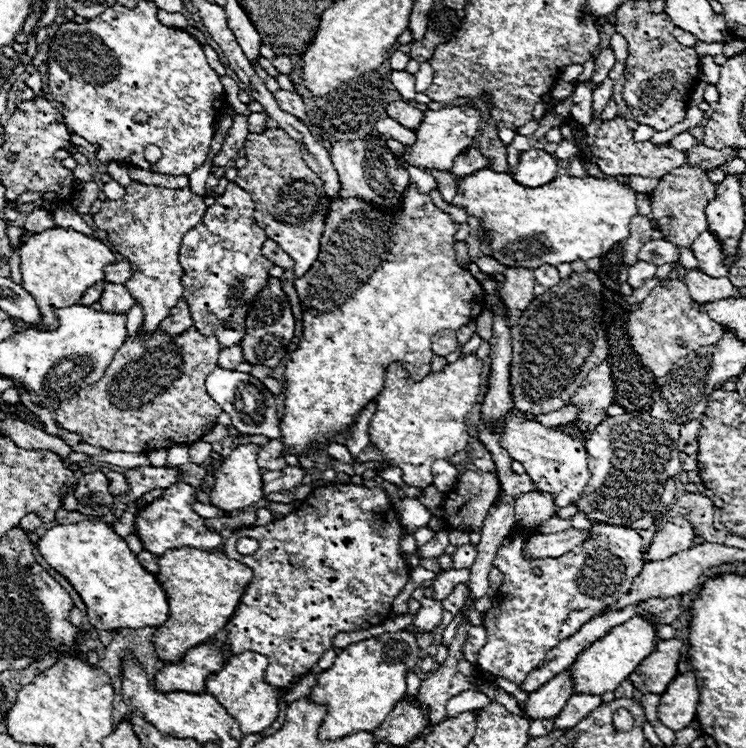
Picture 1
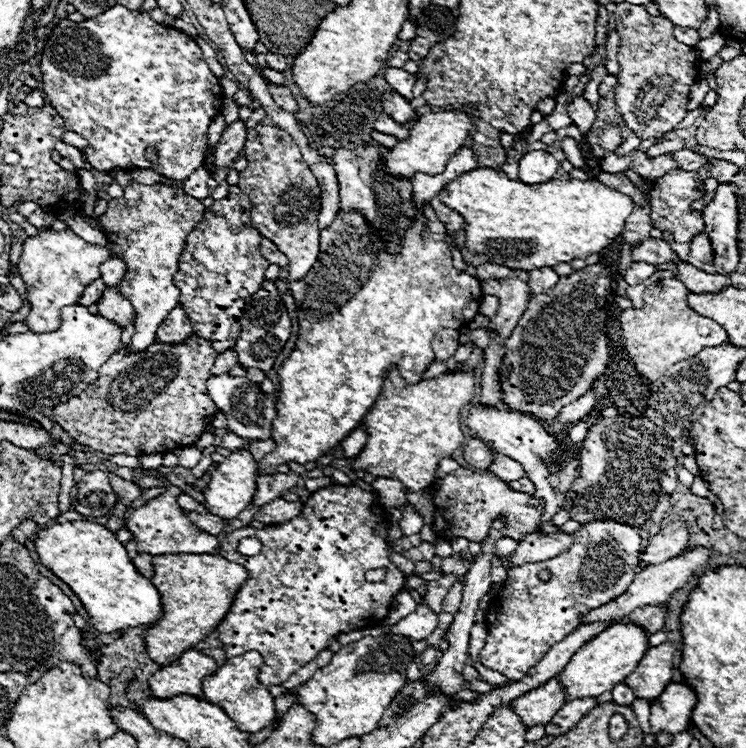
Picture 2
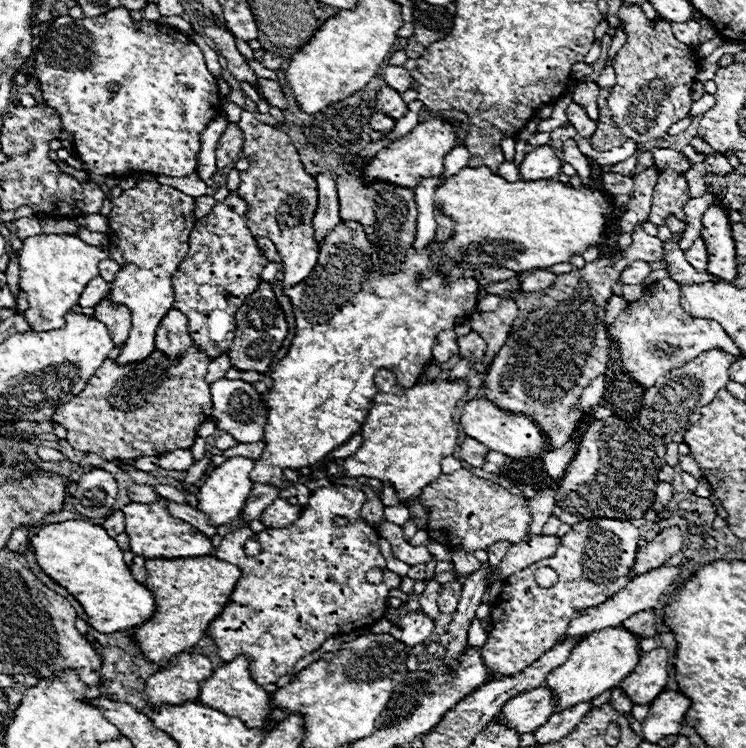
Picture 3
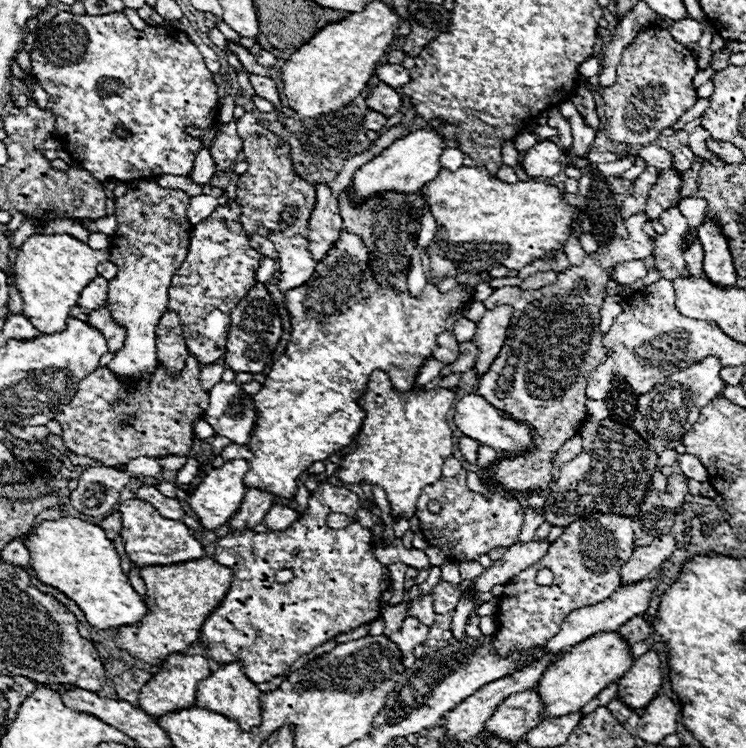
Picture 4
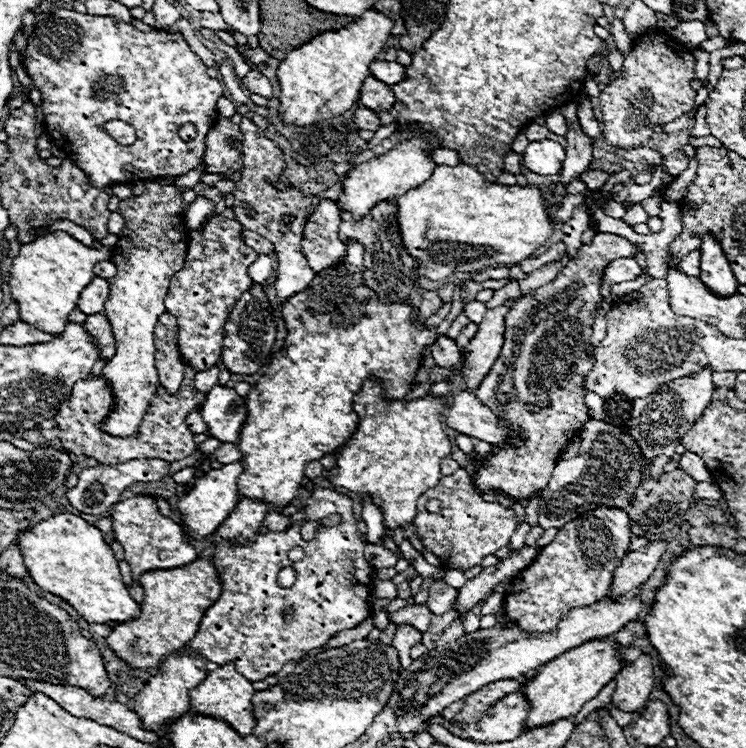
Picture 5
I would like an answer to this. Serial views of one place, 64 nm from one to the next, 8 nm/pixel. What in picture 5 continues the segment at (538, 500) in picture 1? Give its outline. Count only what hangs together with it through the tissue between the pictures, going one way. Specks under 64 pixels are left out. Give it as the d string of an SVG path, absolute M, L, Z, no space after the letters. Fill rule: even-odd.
M460 468L452 476L442 476L436 488L424 492L416 504L416 534L422 540L424 548L434 552L444 566L456 570L468 570L478 566L484 556L494 554L496 550L504 548L512 534L518 528L518 518L512 508L502 506L500 502L486 502L482 500L480 492L474 488L472 478ZM436 498L440 502L440 512L432 514L426 510L426 502Z

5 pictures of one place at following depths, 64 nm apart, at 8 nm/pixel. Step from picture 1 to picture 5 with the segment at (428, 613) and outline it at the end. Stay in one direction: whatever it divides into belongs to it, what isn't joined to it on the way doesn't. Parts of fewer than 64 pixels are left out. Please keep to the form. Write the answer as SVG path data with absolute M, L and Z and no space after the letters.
M404 624L396 630L394 634L394 640L392 640L392 646L398 650L398 656L400 656L400 662L404 668L408 668L412 664L412 658L410 658L410 648L414 644L418 644L422 640L422 632Z

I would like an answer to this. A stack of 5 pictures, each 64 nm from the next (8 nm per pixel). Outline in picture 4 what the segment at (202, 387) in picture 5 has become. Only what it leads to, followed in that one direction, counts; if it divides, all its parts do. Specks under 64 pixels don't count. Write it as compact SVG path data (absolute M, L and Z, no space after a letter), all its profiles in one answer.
M220 358L220 360L216 360L214 364L208 364L208 366L204 366L204 372L200 374L202 378L200 378L200 384L204 384L204 388L212 388L212 384L216 384L216 382L220 382L222 380L222 374L224 374L224 370L226 370L226 362L224 362L224 358Z

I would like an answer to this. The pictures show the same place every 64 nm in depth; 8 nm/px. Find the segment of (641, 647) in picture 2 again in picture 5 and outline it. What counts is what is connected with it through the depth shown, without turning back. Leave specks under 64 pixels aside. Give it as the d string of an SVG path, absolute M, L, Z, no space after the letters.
M612 638L604 640L590 640L578 648L572 648L564 654L560 654L556 660L550 660L548 664L540 666L536 670L536 680L532 684L526 684L520 692L528 696L532 704L532 712L528 714L526 720L526 730L536 728L540 724L552 724L560 718L570 718L576 716L578 710L592 700L610 680L616 678L616 674L626 668L628 664L620 658L620 652L616 650L618 642Z

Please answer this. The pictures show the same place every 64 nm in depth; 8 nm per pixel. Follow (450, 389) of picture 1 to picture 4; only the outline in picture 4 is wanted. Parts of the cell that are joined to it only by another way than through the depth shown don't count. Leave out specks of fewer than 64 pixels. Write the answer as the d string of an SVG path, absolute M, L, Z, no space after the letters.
M372 372L368 392L360 398L366 418L356 436L358 446L354 452L342 456L338 478L348 484L364 480L382 486L390 500L392 514L398 516L404 512L410 518L416 512L416 500L422 488L442 476L442 462L452 454L454 440L452 428L448 426L448 412L456 396L456 388L446 390L440 386L428 392L398 392L384 372Z

